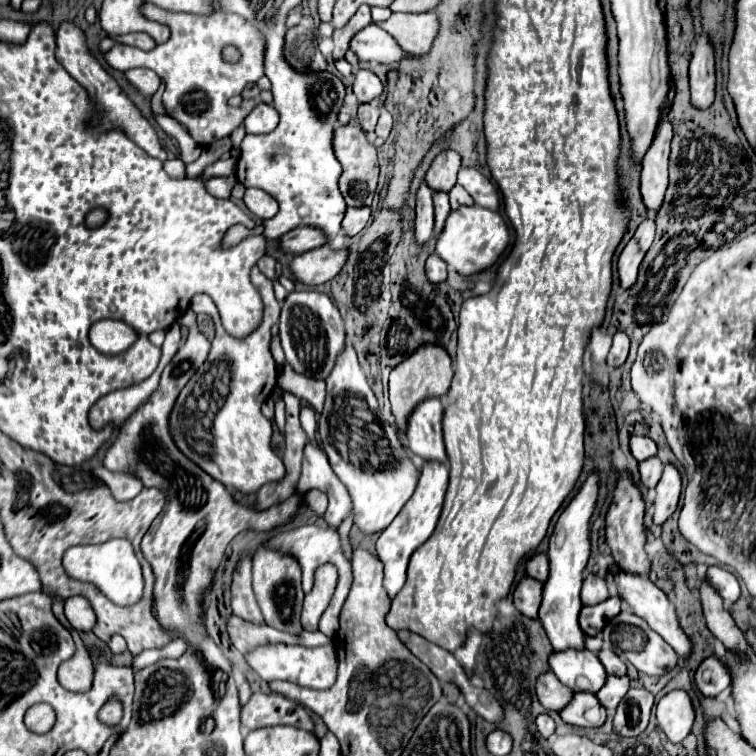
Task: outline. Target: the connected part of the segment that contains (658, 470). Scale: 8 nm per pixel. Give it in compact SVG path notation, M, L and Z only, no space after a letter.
M658 456L640 462L640 480L644 486L656 486L660 476L662 476L662 462Z

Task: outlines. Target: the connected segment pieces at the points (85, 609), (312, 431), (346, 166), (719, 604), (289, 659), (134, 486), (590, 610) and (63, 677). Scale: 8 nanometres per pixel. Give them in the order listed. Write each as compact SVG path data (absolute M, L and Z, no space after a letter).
M72 596L64 604L64 614L78 632L90 632L96 626L96 614L88 600L82 596Z
M302 406L302 428L308 436L308 442L318 444L316 442L316 416L314 416L314 410L310 406Z
M352 124L340 126L334 132L334 154L342 164L342 176L340 176L340 192L346 198L348 206L370 206L376 194L378 184L378 156L376 148L366 140L364 132Z
M704 578L700 584L700 602L702 602L702 612L706 618L706 624L710 628L710 632L734 654L746 654L746 650L750 650L750 646L746 644L746 640L742 638L742 632L734 626L734 620L730 616L730 612L724 608L724 600L720 598L720 594L712 588L712 584L708 584L708 580Z
M260 644L254 650L250 650L244 658L248 666L268 684L274 680L286 680L292 684L300 684L304 688L326 690L326 688L332 688L332 684L336 682L338 660L332 644L322 648L306 648L296 644Z
M98 472L98 478L102 478L102 482L110 488L114 500L120 500L120 502L134 498L142 490L142 482L136 476L132 476L132 474Z
M610 596L608 600L596 606L584 606L580 612L580 626L588 636L596 636L604 630L604 624L612 620L612 616L618 616L620 610L622 610L622 600L618 596Z
M72 630L74 642L76 642L76 652L70 660L62 662L58 668L58 682L70 690L70 692L88 692L92 686L92 674L94 674L94 664L90 660L88 650L84 648L80 634Z

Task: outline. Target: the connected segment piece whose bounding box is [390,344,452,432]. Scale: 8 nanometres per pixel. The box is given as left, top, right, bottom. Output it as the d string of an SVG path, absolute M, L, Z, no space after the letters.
M422 344L390 372L390 402L392 402L392 414L398 420L400 432L404 432L406 420L412 408L426 398L444 396L450 388L450 380L452 380L452 358L438 344Z

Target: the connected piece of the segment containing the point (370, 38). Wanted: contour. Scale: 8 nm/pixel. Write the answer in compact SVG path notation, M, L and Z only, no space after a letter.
M374 24L352 36L350 50L358 56L358 60L374 60L382 64L398 62L404 56L404 50L394 42L394 38Z

